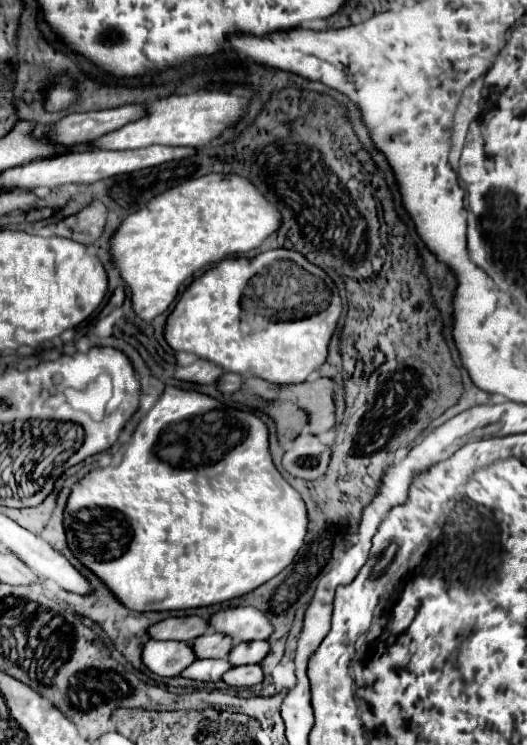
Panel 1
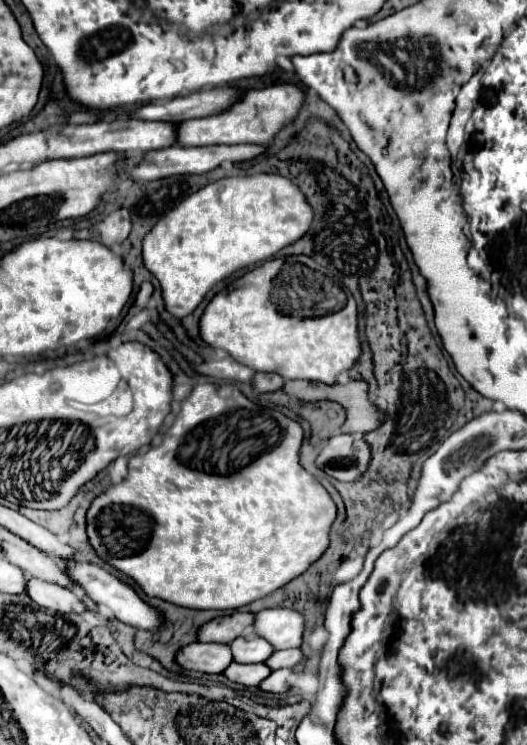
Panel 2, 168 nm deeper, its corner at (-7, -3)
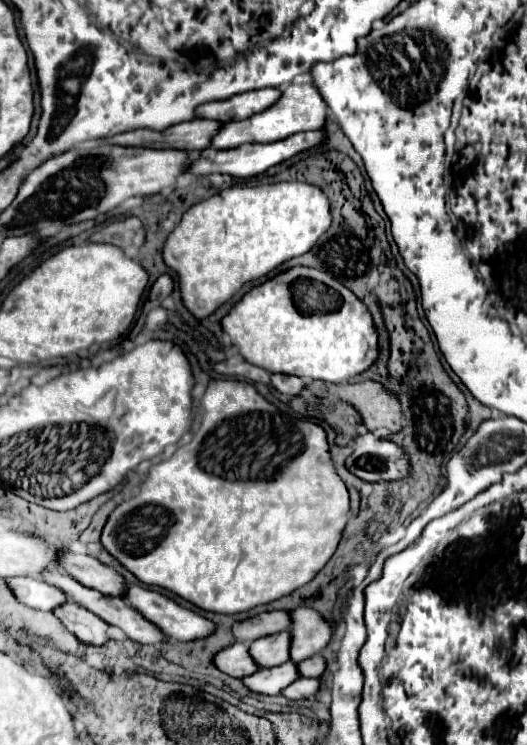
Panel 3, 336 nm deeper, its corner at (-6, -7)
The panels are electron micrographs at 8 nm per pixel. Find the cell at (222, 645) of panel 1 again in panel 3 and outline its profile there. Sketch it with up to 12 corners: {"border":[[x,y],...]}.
{"border":[[291,632],[257,638],[251,654],[261,668],[289,660]]}

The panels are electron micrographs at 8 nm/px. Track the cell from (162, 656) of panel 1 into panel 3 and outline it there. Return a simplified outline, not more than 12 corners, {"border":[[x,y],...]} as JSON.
{"border":[[235,642],[215,656],[215,666],[233,678],[259,670],[247,644]]}

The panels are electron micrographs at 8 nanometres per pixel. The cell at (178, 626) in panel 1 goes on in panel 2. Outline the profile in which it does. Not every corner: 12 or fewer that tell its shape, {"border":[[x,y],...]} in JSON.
{"border":[[248,612],[214,618],[196,632],[196,642],[230,644],[252,626]]}

